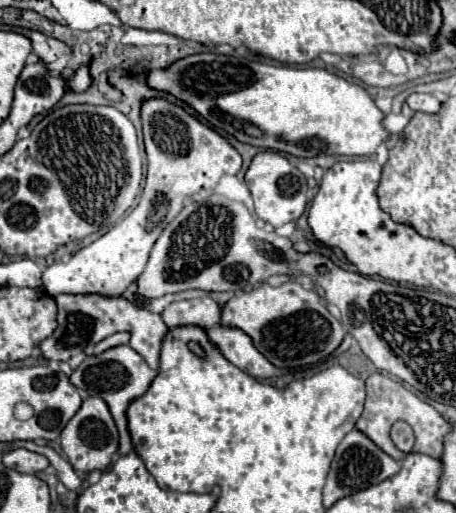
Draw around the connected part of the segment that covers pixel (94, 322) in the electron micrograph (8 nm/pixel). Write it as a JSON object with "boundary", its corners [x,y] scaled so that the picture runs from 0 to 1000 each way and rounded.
{"boundary":[[[125,575],[121,579],[125,587],[125,598],[129,598],[129,610],[125,610],[125,626],[129,626],[129,637],[121,641],[121,649],[103,661],[103,665],[90,665],[90,684],[99,692],[99,700],[107,704],[147,704],[151,696],[160,692],[173,692],[195,669],[217,669],[221,661],[257,649],[257,645],[283,645],[287,649],[287,676],[322,704],[322,712],[331,719],[344,719],[349,715],[349,684],[353,684],[353,665],[366,649],[366,637],[353,622],[353,614],[344,610],[327,610],[318,602],[318,595],[296,595],[296,587],[279,587],[270,579],[217,579],[217,575]]]}

